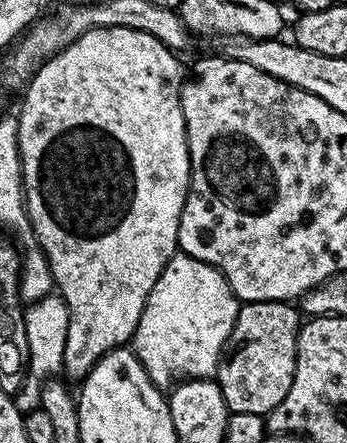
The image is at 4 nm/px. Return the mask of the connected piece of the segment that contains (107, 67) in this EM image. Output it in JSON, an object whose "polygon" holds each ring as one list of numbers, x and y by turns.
{"polygon":[[93,28,88,30,76,42,60,50,55,56,45,60,37,72,25,85,26,97,22,100,22,112,18,118,18,153,22,163,22,194,26,205,26,217,30,219,30,228,34,232,37,247,46,256,46,265,54,279,54,288,66,304,66,341,61,371,66,372,65,379,81,382,113,348,129,345,134,339,134,331,140,322,140,314,152,294,152,286,160,278,164,266,178,252,178,227,180,214,190,185,190,155,186,141,186,123,182,109,182,82,184,68,175,53,160,38,144,34,144,30,127,28]]}

